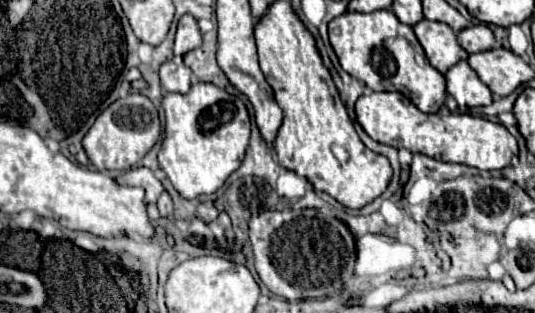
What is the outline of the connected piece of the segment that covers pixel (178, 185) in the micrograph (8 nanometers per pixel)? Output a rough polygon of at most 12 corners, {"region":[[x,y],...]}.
{"region":[[198,82],[162,100],[158,162],[186,200],[248,148],[244,102]]}

